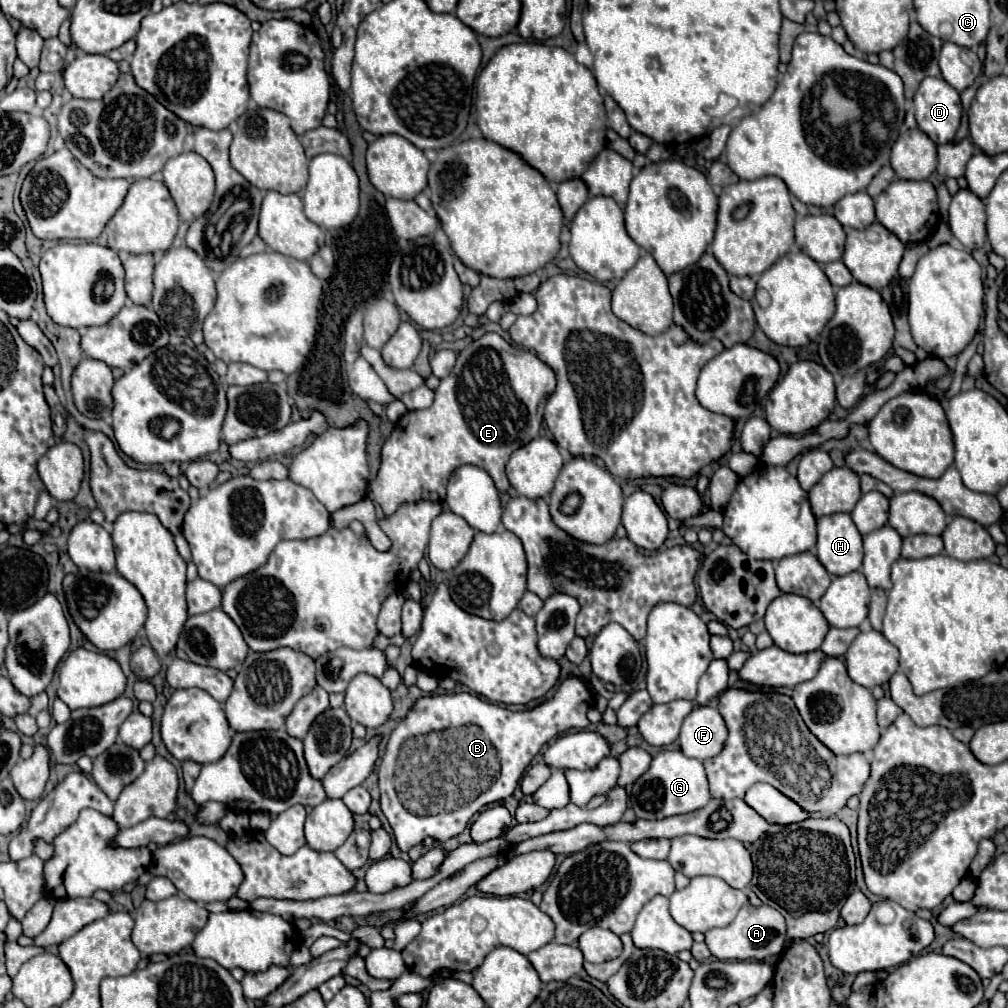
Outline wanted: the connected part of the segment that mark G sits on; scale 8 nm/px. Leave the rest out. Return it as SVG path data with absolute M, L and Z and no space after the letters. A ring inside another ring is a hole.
M660 751L650 769L632 785L630 807L634 809L638 819L666 819L672 815L682 815L704 807L710 801L708 781L704 773L704 765L698 759L686 757L682 751Z

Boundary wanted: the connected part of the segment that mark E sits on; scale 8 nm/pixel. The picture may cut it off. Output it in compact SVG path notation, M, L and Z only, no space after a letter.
M498 333L482 335L480 339L472 341L466 349L458 353L452 373L446 379L442 379L440 387L434 391L436 393L434 403L422 411L408 411L398 419L400 423L394 425L392 435L386 439L382 447L380 469L376 479L370 483L368 499L372 501L376 499L386 517L394 515L398 507L402 507L404 503L414 503L422 499L442 503L446 495L448 477L456 467L464 463L484 469L492 477L500 493L508 491L510 483L506 479L504 465L516 449L524 447L526 443L538 437L542 427L544 405L554 389L556 389L556 373L534 353L524 351L522 355L516 355L514 347L508 341L504 341Z

